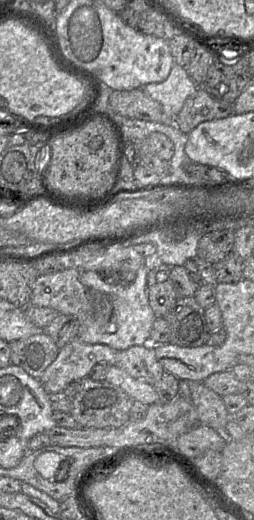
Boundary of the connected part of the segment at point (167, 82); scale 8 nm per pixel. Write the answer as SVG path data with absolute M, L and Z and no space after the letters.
M176 63L164 81L149 83L142 87L151 99L161 104L167 118L171 119L173 123L185 100L197 88L198 85L189 77L186 68Z

